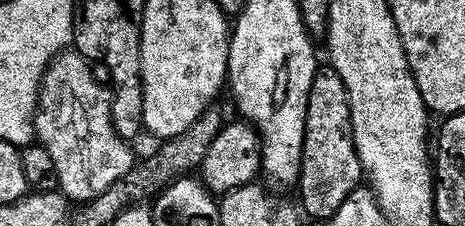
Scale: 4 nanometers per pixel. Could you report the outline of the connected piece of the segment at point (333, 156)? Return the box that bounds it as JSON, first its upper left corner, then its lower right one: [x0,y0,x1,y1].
[298,68,362,205]

